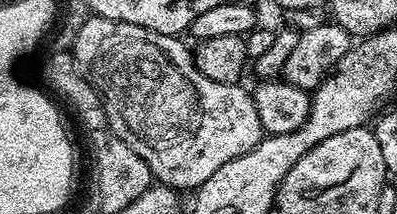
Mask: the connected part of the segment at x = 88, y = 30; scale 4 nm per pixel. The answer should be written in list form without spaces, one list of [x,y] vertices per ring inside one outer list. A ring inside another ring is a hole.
[[[93,17],[73,36],[73,64],[99,91],[106,127],[145,158],[152,177],[168,188],[198,190],[225,162],[257,146],[265,133],[252,93],[243,89],[242,83],[226,84],[205,78],[197,70],[194,55],[181,41],[179,36],[157,34],[129,22]]]

